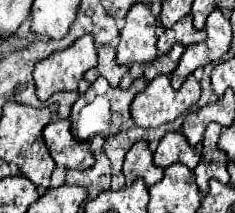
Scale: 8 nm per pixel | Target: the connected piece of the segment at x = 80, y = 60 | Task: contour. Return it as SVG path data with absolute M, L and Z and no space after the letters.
M91 35L79 37L71 47L55 51L47 59L35 63L33 79L37 85L37 97L49 99L57 91L75 91L85 71L97 65L97 49Z

